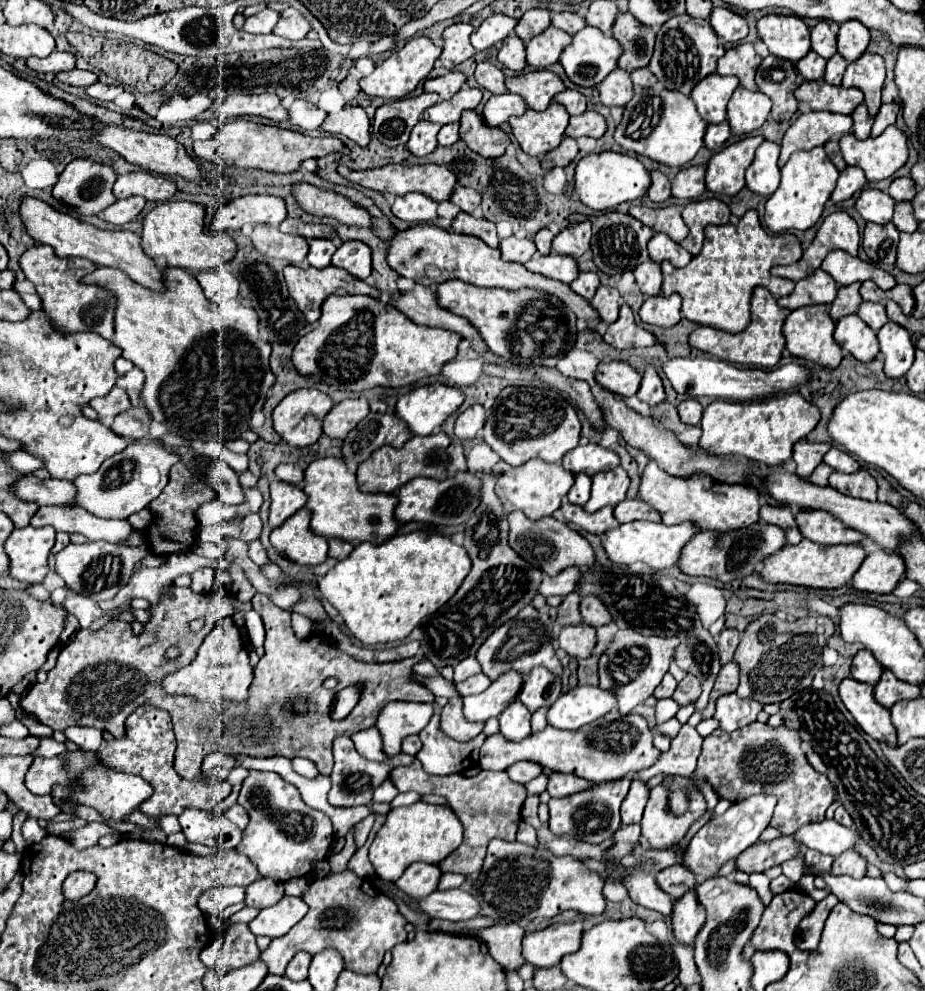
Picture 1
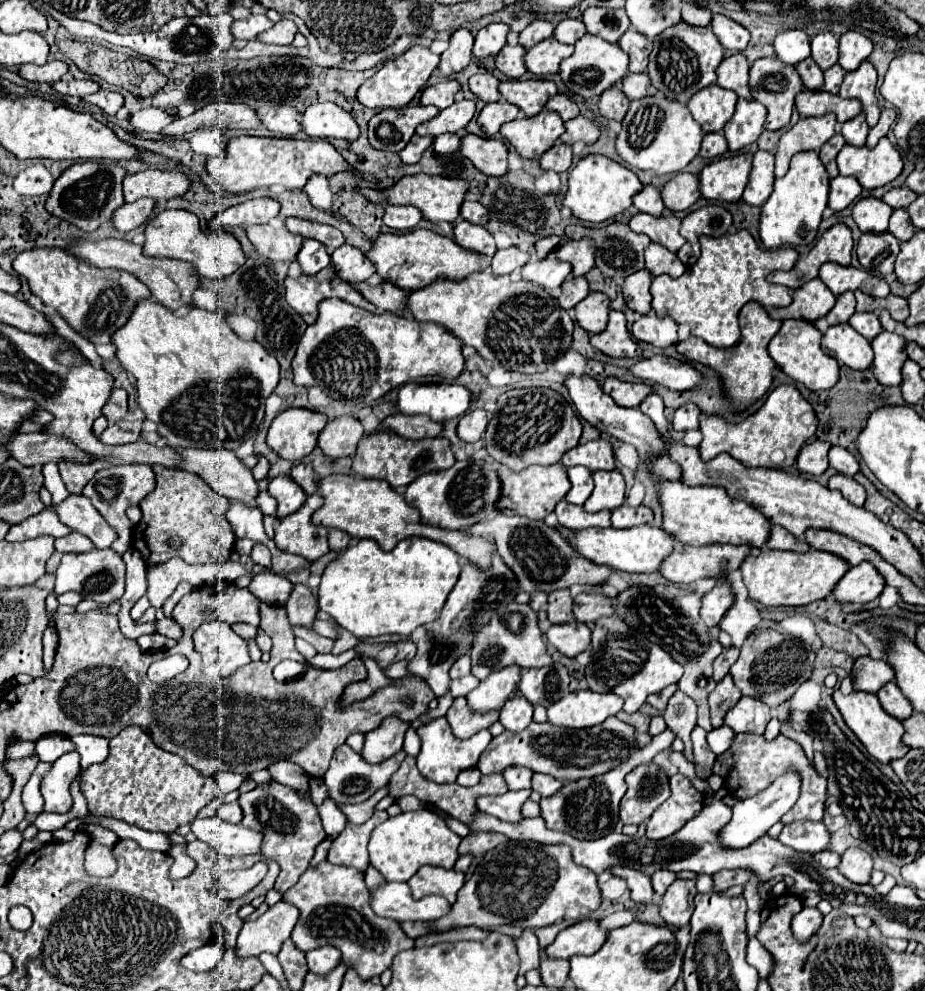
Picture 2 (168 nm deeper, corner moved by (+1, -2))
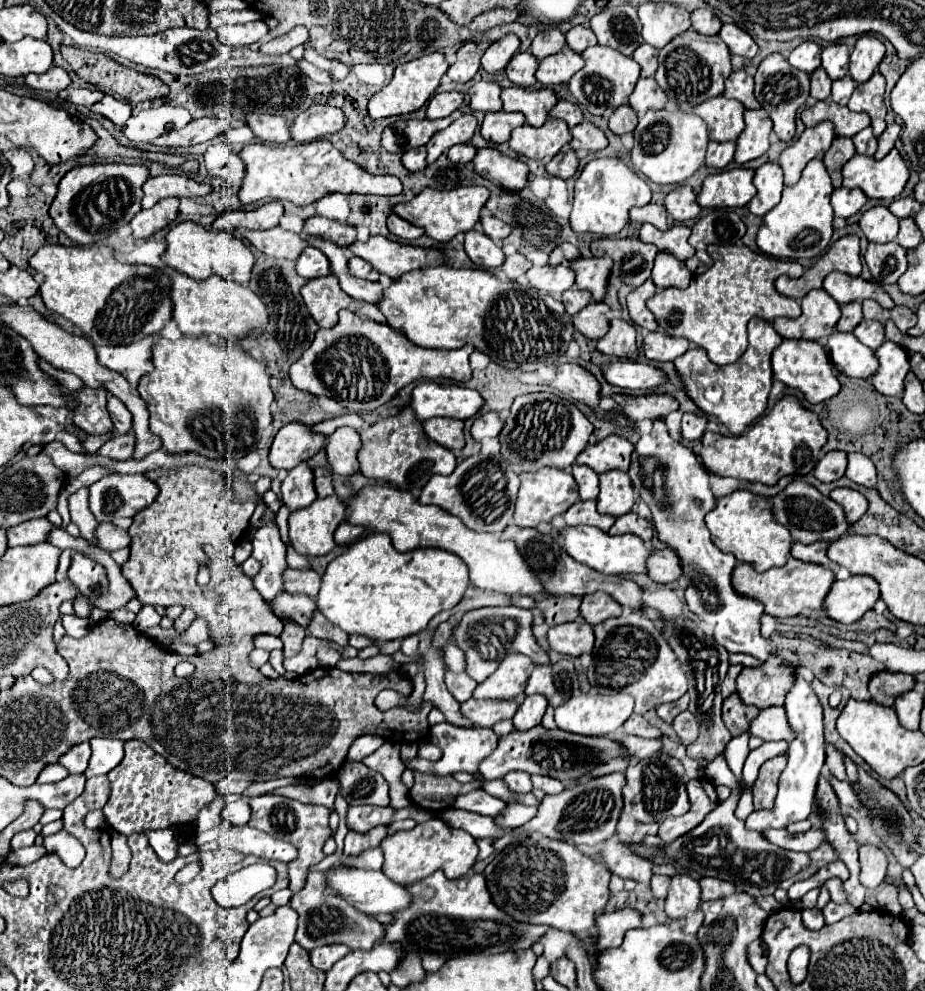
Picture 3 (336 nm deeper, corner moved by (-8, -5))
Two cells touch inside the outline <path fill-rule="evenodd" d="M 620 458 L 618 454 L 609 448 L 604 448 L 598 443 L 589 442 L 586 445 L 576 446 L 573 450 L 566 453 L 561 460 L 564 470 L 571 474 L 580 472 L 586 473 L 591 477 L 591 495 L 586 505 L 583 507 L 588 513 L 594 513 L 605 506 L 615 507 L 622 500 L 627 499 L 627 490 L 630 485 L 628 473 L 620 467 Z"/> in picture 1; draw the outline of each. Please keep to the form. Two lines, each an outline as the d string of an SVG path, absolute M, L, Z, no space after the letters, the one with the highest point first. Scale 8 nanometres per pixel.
M592 442L584 446L576 446L566 453L561 460L561 465L567 472L575 475L583 472L590 477L597 472L617 468L620 463L620 458L616 452Z
M618 466L612 470L597 472L591 476L591 495L583 507L588 513L594 513L605 506L615 507L627 499L630 485L628 473Z

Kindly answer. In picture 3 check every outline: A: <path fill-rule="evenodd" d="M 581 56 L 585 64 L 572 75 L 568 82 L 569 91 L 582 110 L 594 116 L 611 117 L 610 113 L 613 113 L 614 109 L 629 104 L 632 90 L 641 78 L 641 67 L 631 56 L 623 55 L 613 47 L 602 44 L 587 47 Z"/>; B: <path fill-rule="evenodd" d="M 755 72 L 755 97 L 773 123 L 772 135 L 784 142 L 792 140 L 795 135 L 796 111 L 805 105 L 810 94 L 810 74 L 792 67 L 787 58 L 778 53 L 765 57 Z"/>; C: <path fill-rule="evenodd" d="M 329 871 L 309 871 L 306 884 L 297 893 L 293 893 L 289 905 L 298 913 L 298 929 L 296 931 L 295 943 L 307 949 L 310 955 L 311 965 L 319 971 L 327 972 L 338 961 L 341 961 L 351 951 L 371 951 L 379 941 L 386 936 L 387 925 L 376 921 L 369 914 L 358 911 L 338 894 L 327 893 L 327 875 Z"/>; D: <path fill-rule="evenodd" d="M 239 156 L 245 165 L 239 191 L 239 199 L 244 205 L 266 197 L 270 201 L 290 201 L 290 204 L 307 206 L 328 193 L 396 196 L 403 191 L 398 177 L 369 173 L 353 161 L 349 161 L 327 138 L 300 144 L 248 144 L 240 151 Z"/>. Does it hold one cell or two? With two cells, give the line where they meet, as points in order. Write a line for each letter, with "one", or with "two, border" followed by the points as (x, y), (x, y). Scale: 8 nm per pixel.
A: one
B: one
C: two, border (351, 950), (345, 944), (332, 943), (324, 944), (308, 951)
D: one

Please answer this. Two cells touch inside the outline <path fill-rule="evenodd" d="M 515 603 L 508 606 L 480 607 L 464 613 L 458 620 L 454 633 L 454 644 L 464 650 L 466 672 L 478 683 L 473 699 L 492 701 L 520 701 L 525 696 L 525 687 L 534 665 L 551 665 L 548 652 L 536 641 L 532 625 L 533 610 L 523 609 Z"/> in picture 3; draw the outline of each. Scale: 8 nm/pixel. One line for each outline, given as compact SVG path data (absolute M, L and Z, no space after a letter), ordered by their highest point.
M515 603L508 606L480 607L464 613L458 620L454 644L464 650L466 672L479 684L494 673L500 661L513 653L527 655L534 665L551 665L548 652L536 641L532 625L533 610L523 609Z
M513 653L500 661L494 673L479 683L473 699L492 701L520 701L525 696L525 687L533 670L533 662L519 653Z

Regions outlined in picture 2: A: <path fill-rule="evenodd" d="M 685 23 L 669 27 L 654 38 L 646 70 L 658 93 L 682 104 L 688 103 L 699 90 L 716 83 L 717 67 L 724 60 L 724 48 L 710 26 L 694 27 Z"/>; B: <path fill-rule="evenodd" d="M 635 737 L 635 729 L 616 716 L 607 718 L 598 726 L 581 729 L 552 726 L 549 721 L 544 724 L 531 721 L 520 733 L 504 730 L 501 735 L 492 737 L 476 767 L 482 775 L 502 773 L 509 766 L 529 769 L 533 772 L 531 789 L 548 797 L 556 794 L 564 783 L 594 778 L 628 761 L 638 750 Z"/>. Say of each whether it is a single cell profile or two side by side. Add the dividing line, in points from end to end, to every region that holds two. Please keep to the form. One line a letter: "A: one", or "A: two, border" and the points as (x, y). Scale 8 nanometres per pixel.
A: one
B: two, border (533, 773), (547, 773), (563, 783)

